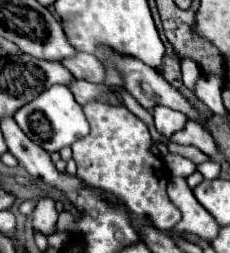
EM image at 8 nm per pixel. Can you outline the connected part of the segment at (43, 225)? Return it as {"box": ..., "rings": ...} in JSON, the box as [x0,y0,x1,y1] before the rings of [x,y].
{"box":[32,199,58,235],"rings":[[[40,199],[34,213],[32,213],[32,223],[34,229],[42,231],[44,235],[54,233],[54,225],[58,219],[58,211],[56,211],[56,203],[52,199]]]}

